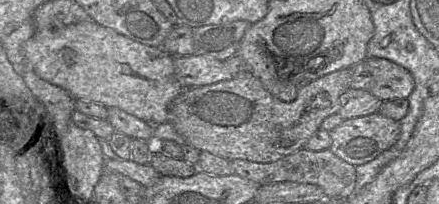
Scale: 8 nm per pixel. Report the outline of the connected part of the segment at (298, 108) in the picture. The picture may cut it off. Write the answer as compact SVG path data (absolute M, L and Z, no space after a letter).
M342 69L329 75L323 76L303 86L299 90L298 95L294 101L283 102L273 96L268 90L266 90L260 80L251 71L242 72L239 74L234 74L234 76L229 80L220 81L210 85L184 88L183 91L177 97L175 97L168 106L168 122L174 127L176 132L183 137L187 145L192 146L199 151L207 151L213 155L225 158L227 160L242 159L256 163L271 163L304 148L312 135L321 129L322 122L330 115L338 114L339 108L341 106L341 96L348 89L350 89L350 84L351 70Z

